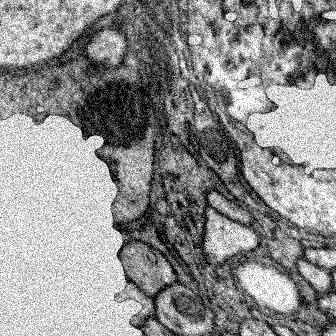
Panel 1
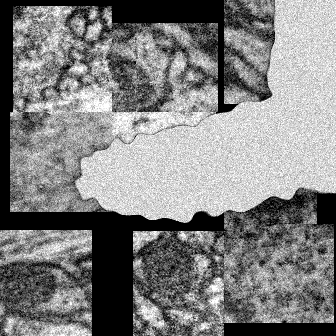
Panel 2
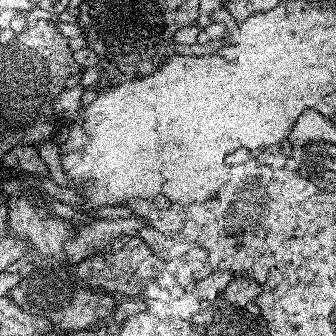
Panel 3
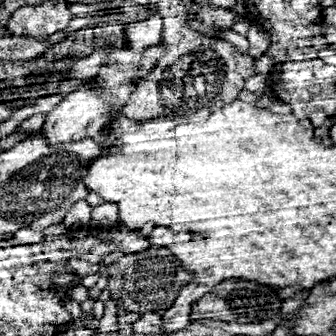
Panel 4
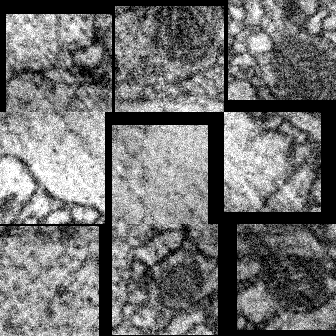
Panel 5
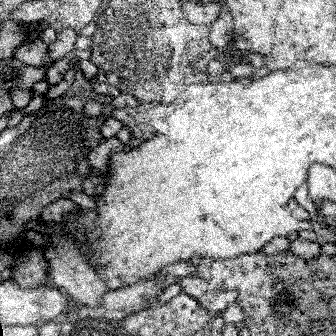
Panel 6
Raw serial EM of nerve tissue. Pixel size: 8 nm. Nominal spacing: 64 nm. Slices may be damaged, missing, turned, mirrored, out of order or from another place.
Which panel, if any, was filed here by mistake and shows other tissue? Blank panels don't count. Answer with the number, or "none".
1

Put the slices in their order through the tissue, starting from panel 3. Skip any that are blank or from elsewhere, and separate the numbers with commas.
3, 6, 5, 2, 4

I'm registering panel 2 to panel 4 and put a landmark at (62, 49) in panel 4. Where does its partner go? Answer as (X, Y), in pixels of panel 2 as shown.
(242, 28)

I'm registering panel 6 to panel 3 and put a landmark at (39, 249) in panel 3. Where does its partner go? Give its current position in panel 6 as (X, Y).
(83, 306)

